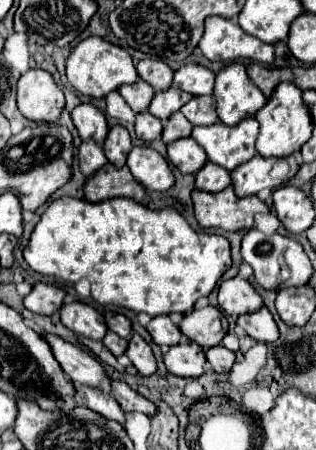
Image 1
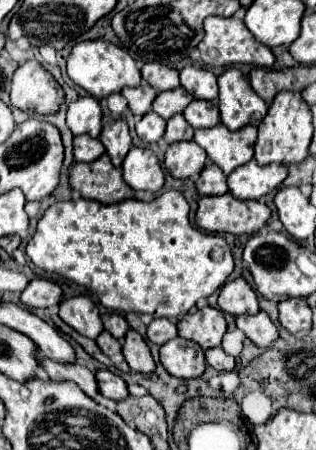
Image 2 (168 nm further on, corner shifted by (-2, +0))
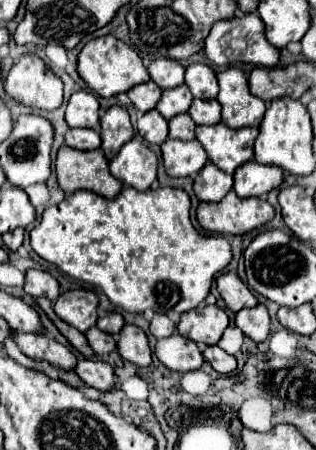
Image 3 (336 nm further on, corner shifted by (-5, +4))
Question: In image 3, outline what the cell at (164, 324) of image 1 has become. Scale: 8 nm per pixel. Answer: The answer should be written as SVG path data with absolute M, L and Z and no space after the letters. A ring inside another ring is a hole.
M155 314L151 320L151 334L155 338L167 338L175 334L175 324L167 318L167 314Z

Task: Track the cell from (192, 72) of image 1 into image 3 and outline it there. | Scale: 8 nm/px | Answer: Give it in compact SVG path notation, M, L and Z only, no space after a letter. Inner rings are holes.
M195 62L185 70L185 84L189 86L191 94L195 98L217 98L219 86L217 86L217 78L211 66Z

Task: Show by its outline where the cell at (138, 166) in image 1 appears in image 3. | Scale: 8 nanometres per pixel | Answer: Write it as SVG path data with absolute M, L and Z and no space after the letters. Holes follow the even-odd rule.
M133 138L111 162L111 174L133 188L149 190L157 178L157 156L141 140Z

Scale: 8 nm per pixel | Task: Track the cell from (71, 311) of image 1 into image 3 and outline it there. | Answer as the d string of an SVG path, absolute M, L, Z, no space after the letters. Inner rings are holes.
M69 290L55 300L53 310L61 320L75 326L79 332L87 332L97 324L97 302L99 298L91 290Z

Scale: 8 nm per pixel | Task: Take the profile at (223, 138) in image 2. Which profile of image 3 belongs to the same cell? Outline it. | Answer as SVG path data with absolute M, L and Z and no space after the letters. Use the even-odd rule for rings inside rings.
M223 122L213 126L197 126L197 140L203 144L211 162L227 174L253 158L253 142L257 128L233 130Z

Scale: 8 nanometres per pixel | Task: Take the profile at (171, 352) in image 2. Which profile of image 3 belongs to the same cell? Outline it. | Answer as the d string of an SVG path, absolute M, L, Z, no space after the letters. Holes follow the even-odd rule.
M179 334L159 340L155 354L173 372L191 372L203 364L203 354L197 344Z

